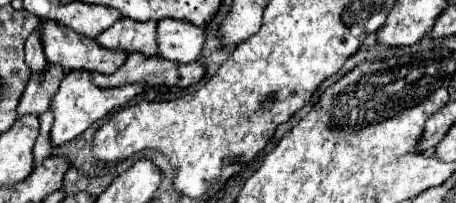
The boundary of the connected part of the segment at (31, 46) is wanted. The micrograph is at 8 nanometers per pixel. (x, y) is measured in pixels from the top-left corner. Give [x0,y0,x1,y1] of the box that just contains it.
[25,29,47,73]

